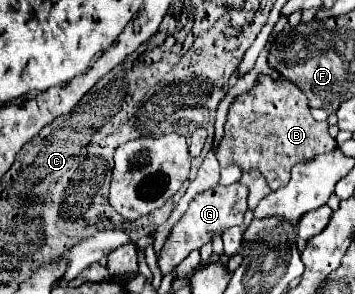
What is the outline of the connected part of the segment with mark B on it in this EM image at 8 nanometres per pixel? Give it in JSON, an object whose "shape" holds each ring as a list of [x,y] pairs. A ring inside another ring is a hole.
{"shape":[[[259,75],[255,85],[237,95],[229,107],[225,135],[217,149],[217,161],[221,167],[239,165],[243,171],[259,169],[271,189],[279,189],[289,181],[291,167],[301,161],[309,161],[319,153],[333,151],[335,139],[327,133],[327,123],[317,123],[311,117],[305,93],[287,79],[273,79],[271,75]]]}

